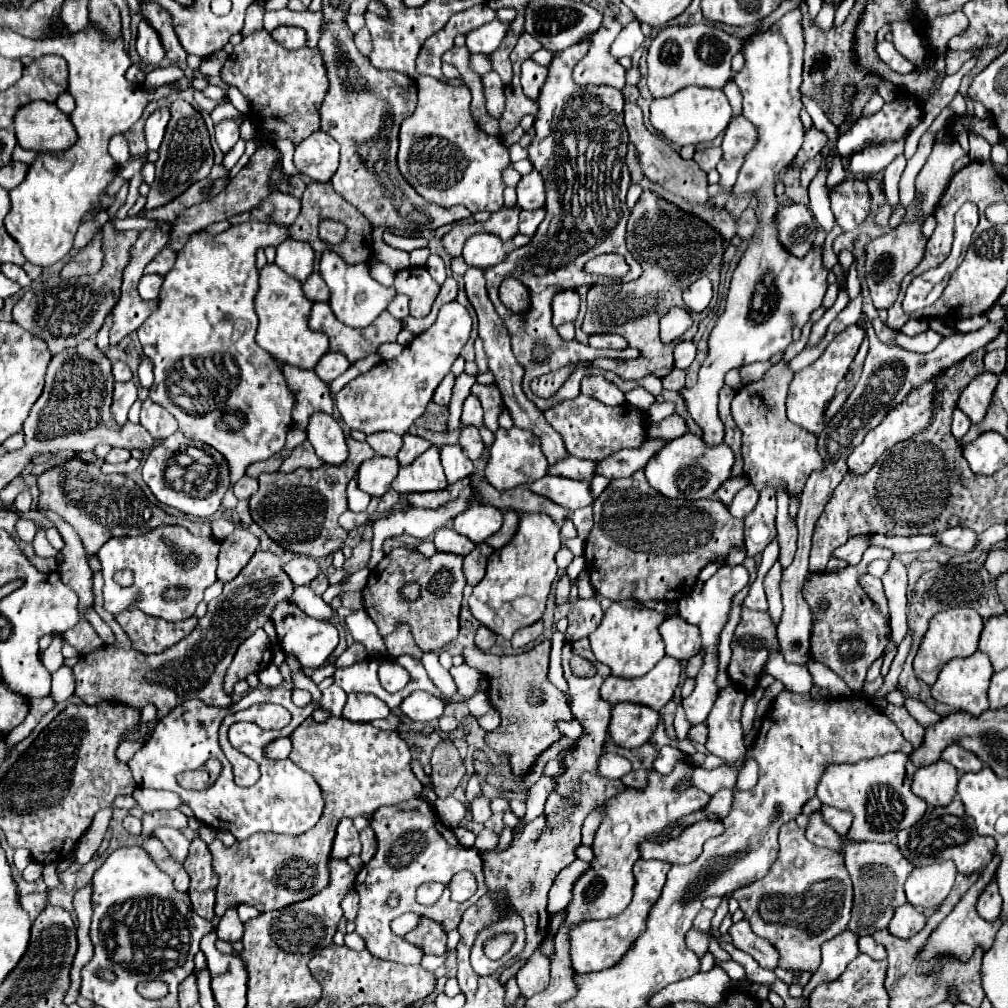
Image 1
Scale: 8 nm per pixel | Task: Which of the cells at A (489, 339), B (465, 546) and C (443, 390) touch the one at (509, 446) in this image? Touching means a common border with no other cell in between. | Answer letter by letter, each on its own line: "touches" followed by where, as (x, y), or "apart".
A: touches (536, 439)
B: apart
C: apart

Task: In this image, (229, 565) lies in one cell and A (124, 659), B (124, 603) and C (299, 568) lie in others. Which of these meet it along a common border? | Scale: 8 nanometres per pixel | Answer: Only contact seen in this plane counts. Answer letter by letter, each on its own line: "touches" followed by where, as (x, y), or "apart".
A: touches (241, 569)
B: touches (217, 559)
C: apart

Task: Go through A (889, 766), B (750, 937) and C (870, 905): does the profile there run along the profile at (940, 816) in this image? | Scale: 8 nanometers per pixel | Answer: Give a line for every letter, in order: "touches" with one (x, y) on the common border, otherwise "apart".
A: touches (911, 825)
B: apart
C: touches (903, 855)

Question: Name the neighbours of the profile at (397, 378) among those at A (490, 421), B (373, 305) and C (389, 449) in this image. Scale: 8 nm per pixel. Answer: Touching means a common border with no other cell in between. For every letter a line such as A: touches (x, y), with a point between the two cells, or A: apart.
A: apart
B: apart
C: touches (385, 431)

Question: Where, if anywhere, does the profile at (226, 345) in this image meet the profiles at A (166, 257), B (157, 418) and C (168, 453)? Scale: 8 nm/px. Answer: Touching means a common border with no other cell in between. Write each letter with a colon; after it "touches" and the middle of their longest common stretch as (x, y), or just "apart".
A: touches (173, 263)
B: touches (165, 410)
C: touches (213, 448)

